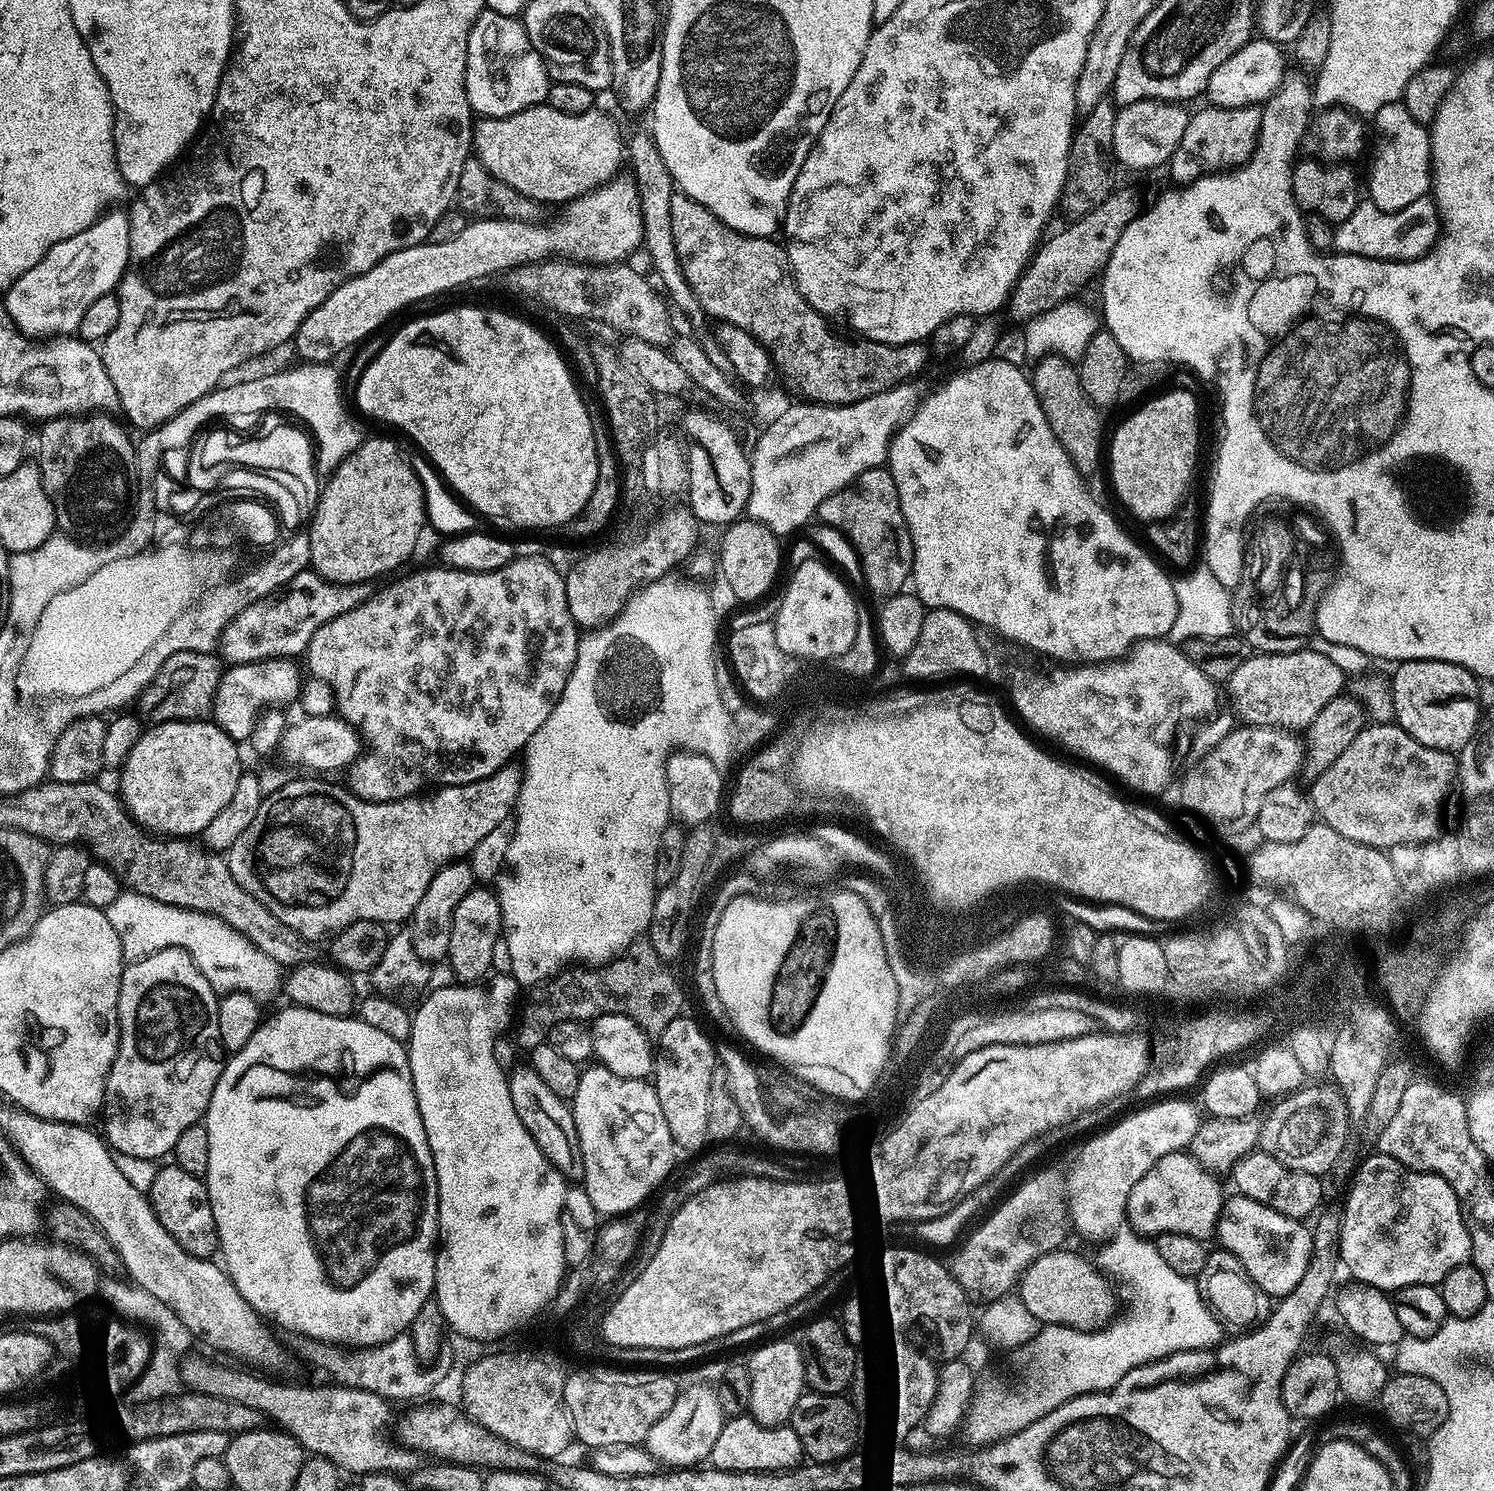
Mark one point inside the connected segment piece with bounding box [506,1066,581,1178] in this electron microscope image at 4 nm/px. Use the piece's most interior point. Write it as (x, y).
(547, 1119)

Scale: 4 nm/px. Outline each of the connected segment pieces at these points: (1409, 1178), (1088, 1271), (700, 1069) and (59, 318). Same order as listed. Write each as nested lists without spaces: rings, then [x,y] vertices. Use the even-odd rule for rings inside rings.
[[[1373,1154],[1361,1162],[1360,1169],[1352,1180],[1352,1189],[1348,1192],[1344,1213],[1340,1212],[1338,1217],[1339,1263],[1348,1267],[1353,1281],[1381,1288],[1389,1294],[1394,1294],[1406,1286],[1439,1286],[1442,1278],[1446,1278],[1446,1274],[1450,1274],[1454,1266],[1469,1263],[1472,1258],[1468,1227],[1462,1218],[1458,1194],[1450,1190],[1450,1182],[1432,1172],[1415,1172],[1389,1156]]]
[[[1068,1251],[1042,1254],[1042,1258],[1035,1260],[1020,1278],[1018,1295],[1026,1310],[1030,1310],[1041,1325],[1061,1324],[1067,1328],[1095,1330],[1113,1317],[1112,1310],[1118,1306],[1117,1295],[1109,1277],[1089,1257],[1088,1261],[1086,1257]]]
[[[682,1015],[662,1030],[654,1056],[654,1087],[658,1106],[662,1106],[662,1115],[666,1118],[666,1126],[670,1126],[677,1149],[699,1153],[709,1143],[706,1101],[710,1098],[712,1071],[717,1068],[718,1061],[713,1041],[708,1041],[707,1034],[692,1019],[691,1015]]]
[[[105,211],[82,234],[74,234],[74,238],[66,238],[50,250],[34,266],[34,270],[26,270],[14,283],[9,284],[4,296],[4,308],[7,319],[11,320],[16,331],[25,337],[46,336],[42,338],[68,338],[79,329],[82,314],[94,302],[94,298],[102,298],[117,291],[124,271],[128,269],[128,247],[130,246],[130,222],[127,211]]]

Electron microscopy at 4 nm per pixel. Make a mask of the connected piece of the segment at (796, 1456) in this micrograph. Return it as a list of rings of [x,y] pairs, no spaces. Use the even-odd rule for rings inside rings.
[[[750,1414],[725,1419],[712,1447],[711,1467],[731,1472],[777,1472],[794,1468],[802,1460],[800,1439],[790,1426],[760,1424]]]

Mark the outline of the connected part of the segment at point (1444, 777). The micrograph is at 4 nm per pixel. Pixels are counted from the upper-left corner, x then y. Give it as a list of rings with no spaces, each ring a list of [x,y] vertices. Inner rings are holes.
[[[1372,722],[1313,779],[1309,799],[1323,823],[1365,846],[1389,850],[1404,842],[1432,841],[1441,833],[1442,808],[1455,785],[1456,761],[1449,752],[1423,746],[1395,722]]]

